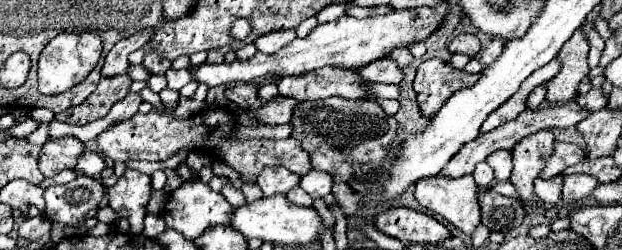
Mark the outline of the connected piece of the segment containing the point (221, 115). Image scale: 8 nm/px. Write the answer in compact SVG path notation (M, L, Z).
M165 107L163 113L159 111L151 111L147 115L141 115L137 113L133 119L129 121L123 121L123 123L117 123L113 127L109 127L107 131L103 131L99 137L97 137L97 149L111 161L127 161L127 159L143 159L143 161L167 161L171 155L175 155L181 147L185 145L193 145L193 147L199 147L203 151L209 151L211 155L219 157L221 161L225 161L229 167L233 167L235 171L239 171L243 175L243 179L247 183L255 183L255 177L259 175L259 171L263 167L273 167L273 165L281 165L281 167L287 167L291 171L295 171L297 175L303 175L311 169L311 161L309 161L309 153L301 149L299 141L295 141L293 137L287 137L287 139L281 139L281 141L269 141L269 139L253 139L253 141L243 141L239 143L235 137L231 137L233 133L233 117L231 113L227 113L225 109L209 109L209 111L203 111L199 115L193 115L193 117L187 117L187 119L175 119L175 109L171 107Z

